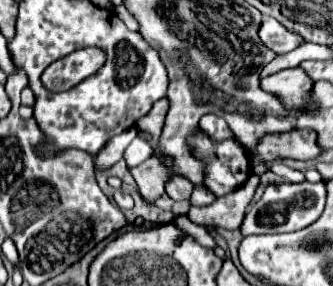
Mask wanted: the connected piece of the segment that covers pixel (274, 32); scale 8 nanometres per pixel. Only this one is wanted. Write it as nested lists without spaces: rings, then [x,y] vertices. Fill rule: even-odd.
[[[264,18],[262,26],[260,26],[260,40],[274,52],[274,54],[288,54],[294,48],[298,48],[300,44],[304,44],[306,40],[296,34],[290,32],[288,28],[284,28],[278,20],[274,18]]]

